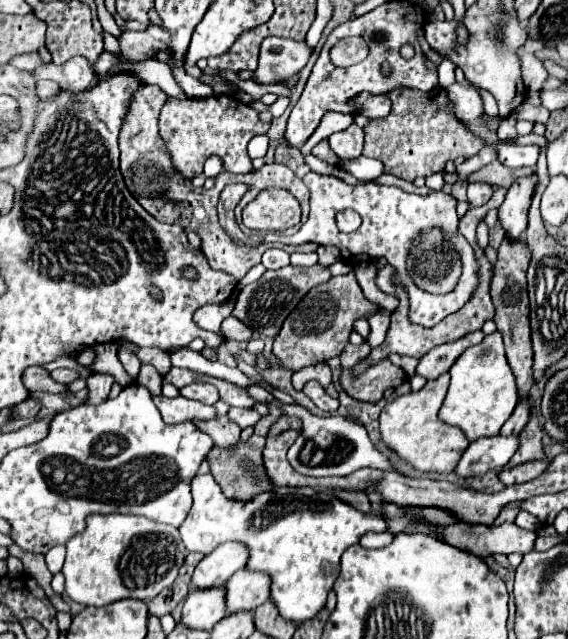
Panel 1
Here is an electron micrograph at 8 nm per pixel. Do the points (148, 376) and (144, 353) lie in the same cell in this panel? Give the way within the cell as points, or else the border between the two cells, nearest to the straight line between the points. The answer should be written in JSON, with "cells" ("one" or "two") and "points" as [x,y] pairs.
{"cells":"two","points":[[142,363],[152,364],[157,369],[157,372],[159,372],[159,374],[161,374],[162,377],[164,377]]}

